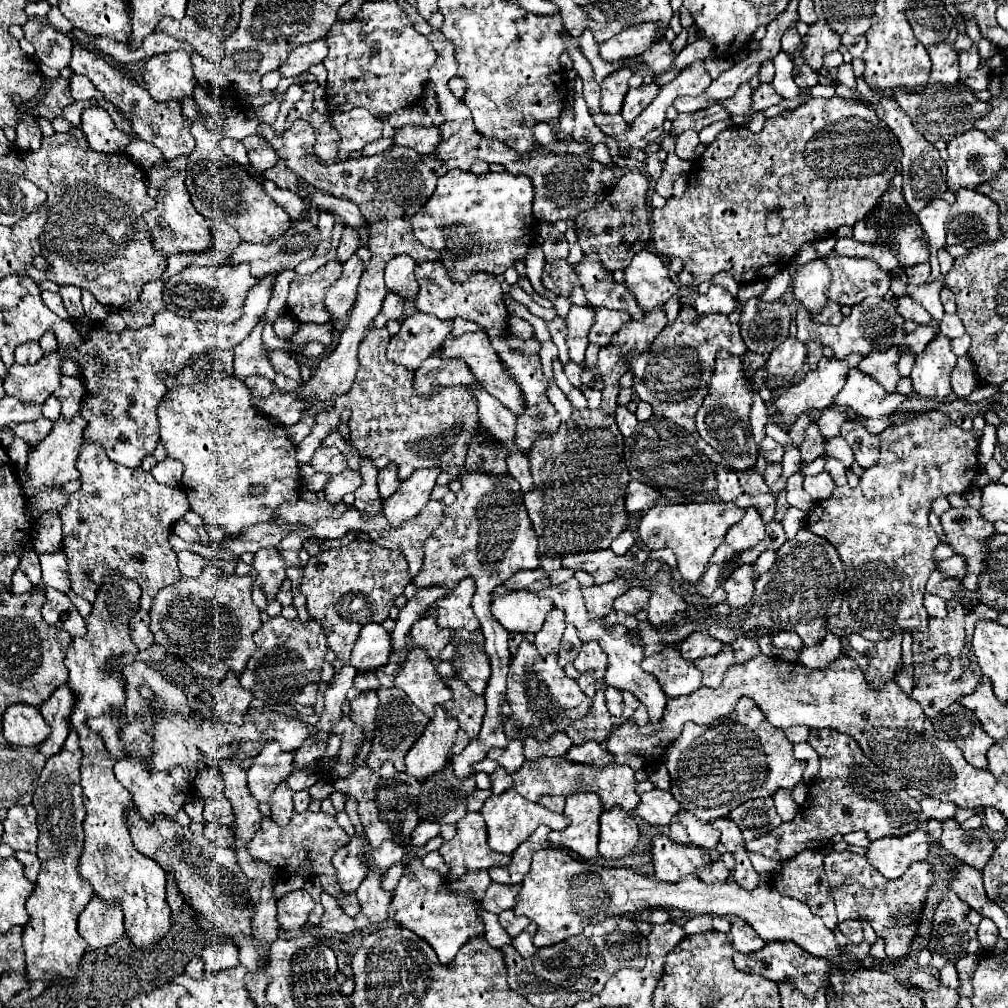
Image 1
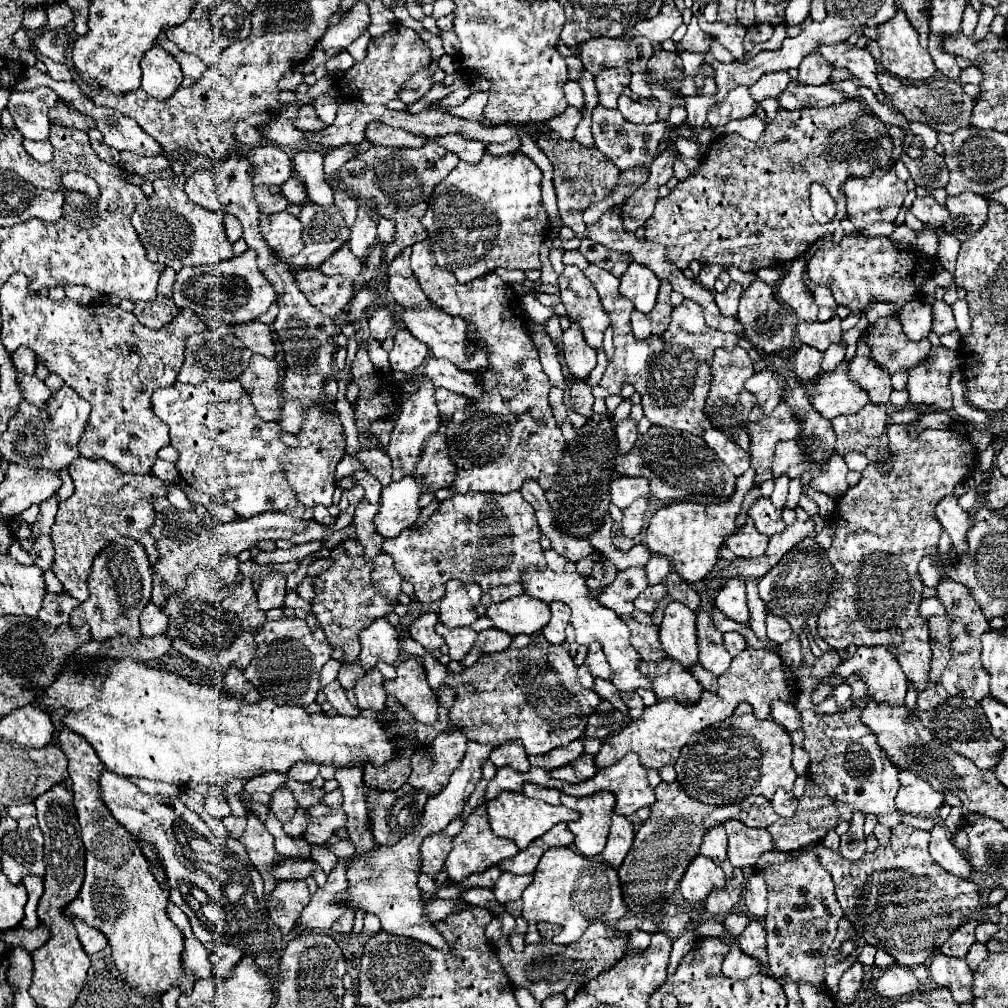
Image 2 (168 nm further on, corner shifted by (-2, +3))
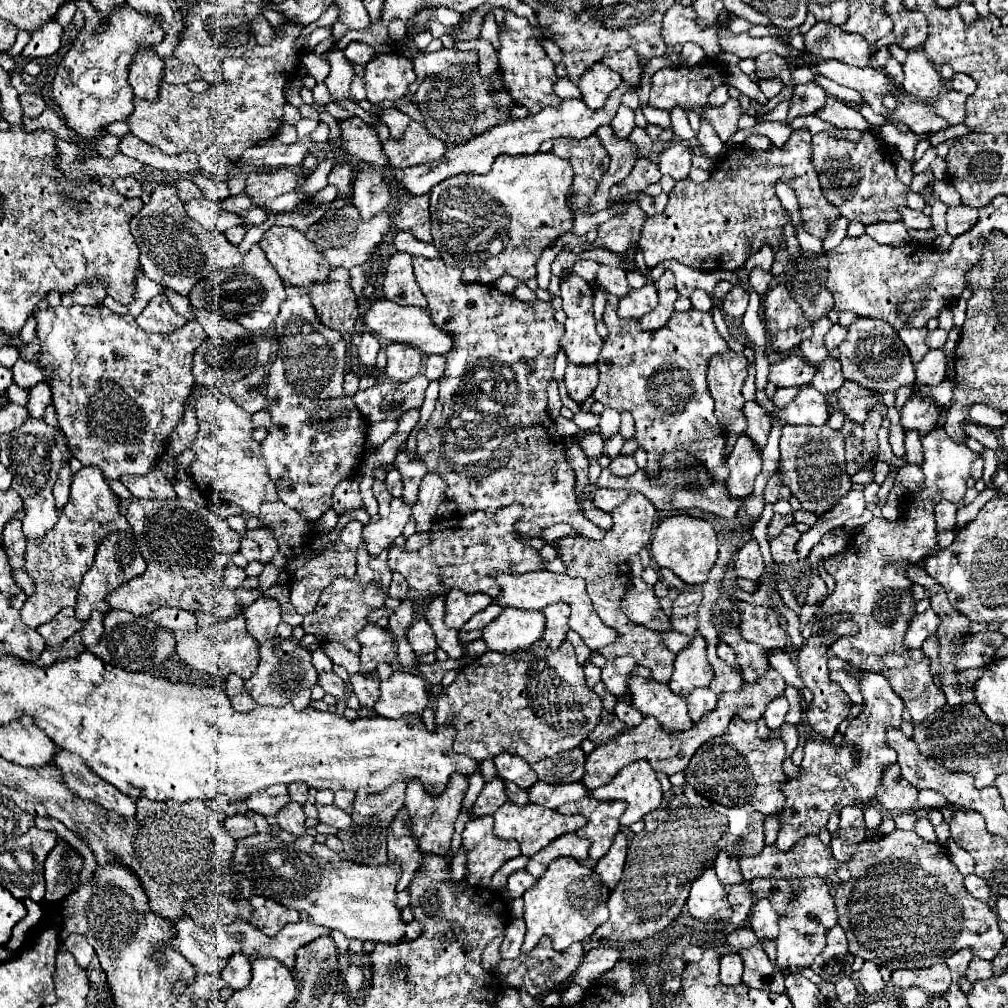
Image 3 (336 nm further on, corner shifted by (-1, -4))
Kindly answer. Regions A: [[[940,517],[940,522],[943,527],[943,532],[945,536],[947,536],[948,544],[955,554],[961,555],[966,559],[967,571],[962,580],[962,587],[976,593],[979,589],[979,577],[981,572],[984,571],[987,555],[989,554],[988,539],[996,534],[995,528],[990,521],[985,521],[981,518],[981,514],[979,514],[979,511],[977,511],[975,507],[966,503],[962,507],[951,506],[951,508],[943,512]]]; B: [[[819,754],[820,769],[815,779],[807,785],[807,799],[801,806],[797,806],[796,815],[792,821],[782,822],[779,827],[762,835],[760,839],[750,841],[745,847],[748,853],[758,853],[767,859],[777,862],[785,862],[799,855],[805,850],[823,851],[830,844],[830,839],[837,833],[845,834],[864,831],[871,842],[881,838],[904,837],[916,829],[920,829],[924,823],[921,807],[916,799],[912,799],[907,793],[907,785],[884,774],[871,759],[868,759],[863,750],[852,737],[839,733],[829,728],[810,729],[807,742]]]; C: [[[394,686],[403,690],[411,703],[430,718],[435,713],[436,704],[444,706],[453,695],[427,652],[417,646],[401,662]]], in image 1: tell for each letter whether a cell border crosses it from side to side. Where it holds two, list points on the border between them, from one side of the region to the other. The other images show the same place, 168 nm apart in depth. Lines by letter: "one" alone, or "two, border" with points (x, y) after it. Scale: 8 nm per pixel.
A: one
B: one
C: one

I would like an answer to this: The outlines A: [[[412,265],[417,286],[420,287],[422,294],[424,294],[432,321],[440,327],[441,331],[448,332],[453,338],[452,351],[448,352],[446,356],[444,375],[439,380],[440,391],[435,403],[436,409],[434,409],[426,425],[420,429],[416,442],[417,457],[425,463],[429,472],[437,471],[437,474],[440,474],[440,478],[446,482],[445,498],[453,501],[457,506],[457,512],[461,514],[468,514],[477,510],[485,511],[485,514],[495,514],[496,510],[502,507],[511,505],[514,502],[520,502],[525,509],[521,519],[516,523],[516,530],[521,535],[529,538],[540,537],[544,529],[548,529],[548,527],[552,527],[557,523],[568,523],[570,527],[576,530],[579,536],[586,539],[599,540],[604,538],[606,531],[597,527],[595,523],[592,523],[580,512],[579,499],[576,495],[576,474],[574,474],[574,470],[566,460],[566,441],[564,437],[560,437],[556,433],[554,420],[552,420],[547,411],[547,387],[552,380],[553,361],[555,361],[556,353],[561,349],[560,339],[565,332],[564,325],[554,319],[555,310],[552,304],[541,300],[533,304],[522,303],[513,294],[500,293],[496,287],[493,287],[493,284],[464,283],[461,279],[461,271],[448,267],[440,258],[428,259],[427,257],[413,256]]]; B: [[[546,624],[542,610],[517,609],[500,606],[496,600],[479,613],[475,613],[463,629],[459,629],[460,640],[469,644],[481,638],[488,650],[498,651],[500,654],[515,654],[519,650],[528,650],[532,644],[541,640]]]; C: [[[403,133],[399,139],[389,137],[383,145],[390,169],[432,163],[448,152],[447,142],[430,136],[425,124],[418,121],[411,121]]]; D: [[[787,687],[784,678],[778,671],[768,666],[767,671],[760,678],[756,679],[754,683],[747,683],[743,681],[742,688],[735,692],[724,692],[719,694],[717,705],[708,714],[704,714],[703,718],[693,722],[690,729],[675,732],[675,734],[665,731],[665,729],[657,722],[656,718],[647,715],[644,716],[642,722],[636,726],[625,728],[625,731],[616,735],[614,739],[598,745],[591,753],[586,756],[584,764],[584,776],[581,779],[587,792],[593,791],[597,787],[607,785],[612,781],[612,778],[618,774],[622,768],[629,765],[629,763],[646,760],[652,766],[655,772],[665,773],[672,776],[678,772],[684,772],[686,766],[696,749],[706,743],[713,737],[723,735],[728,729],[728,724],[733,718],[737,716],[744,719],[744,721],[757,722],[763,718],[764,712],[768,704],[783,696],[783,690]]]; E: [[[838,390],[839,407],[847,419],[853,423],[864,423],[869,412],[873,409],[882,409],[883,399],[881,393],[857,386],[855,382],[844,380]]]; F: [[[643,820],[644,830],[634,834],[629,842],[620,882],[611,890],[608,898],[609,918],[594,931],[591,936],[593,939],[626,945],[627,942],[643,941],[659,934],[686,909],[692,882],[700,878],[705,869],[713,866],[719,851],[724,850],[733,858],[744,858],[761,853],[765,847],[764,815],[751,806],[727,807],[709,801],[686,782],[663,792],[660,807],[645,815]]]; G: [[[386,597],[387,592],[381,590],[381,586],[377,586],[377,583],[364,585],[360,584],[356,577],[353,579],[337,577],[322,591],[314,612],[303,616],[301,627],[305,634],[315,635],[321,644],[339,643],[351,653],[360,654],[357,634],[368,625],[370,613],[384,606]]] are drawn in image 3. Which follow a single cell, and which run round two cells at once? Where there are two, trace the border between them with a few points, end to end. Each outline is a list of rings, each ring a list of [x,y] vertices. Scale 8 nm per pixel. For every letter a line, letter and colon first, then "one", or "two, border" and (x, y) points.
A: one
B: two, border (505, 607), (481, 631), (481, 637)
C: one
D: one
E: one
F: one
G: one

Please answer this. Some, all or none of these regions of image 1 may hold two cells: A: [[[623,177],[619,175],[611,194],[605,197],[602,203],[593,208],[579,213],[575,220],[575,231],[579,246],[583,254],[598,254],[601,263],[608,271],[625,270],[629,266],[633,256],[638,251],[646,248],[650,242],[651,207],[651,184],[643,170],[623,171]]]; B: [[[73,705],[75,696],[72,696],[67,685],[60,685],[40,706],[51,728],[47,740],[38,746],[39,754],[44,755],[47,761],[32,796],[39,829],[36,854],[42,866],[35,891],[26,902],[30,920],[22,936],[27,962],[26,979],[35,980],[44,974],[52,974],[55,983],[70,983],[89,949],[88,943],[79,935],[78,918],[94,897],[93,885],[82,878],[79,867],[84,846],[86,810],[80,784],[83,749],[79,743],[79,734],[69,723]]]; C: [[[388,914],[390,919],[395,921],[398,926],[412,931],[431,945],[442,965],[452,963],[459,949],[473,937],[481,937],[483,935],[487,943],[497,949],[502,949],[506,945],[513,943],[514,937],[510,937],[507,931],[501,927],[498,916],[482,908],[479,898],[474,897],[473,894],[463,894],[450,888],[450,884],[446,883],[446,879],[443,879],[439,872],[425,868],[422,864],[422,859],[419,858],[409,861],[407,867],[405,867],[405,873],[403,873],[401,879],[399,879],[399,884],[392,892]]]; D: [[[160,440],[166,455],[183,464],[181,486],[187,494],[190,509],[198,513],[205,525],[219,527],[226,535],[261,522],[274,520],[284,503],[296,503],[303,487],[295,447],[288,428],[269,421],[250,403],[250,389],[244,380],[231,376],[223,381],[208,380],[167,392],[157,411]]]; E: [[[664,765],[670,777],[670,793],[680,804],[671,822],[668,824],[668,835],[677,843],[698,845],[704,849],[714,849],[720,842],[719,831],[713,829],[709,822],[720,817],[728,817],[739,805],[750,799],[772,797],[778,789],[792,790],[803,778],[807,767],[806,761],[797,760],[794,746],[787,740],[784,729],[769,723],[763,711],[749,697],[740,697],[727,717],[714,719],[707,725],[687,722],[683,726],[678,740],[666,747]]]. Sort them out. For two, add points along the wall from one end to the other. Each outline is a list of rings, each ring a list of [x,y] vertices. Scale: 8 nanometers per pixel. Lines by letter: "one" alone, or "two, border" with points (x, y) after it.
A: one
B: two, border (69, 723), (68, 732), (61, 748), (53, 756), (47, 758)
C: two, border (481, 908), (477, 911), (484, 925), (483, 935)
D: one
E: two, border (680, 810), (689, 810), (698, 818), (708, 822)

